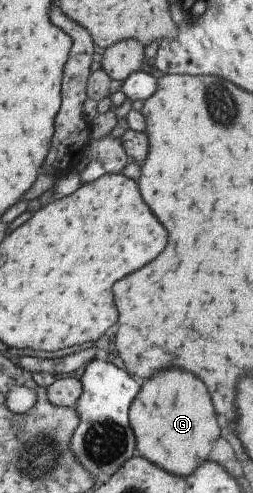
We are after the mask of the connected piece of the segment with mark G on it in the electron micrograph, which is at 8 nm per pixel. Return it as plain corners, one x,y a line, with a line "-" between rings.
178,367
160,369
152,377
139,381
139,385
128,409
128,422
136,437
138,453
168,473
192,473
194,463
200,465
208,459
212,443
220,433
206,387
192,373

